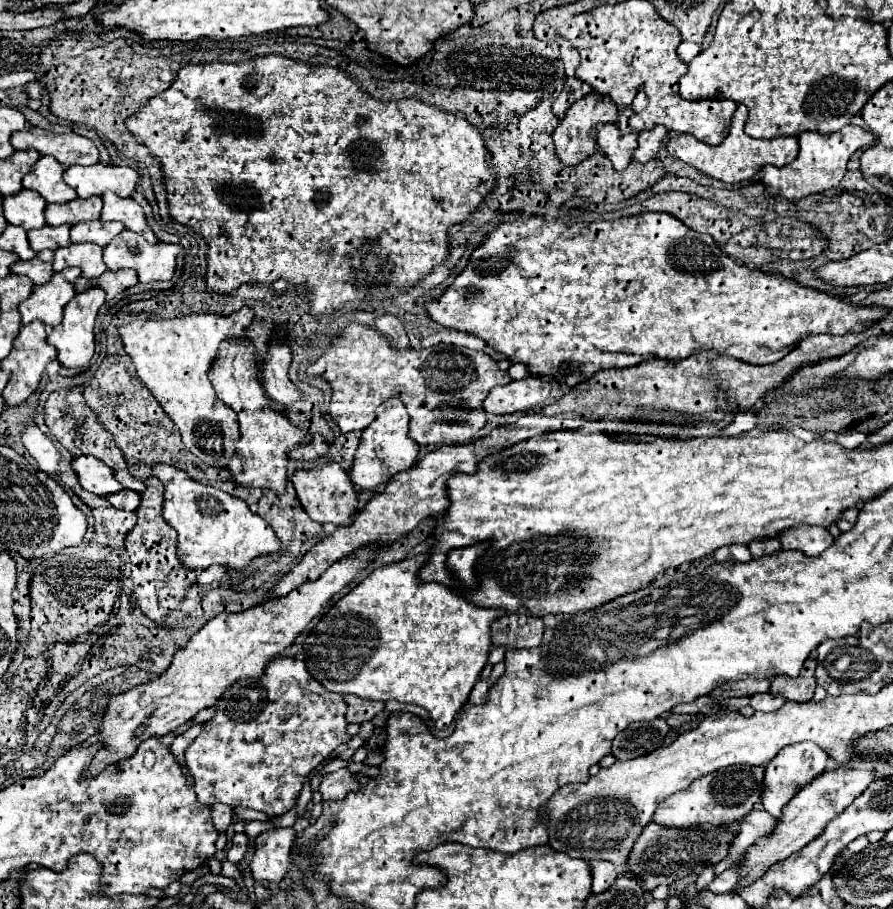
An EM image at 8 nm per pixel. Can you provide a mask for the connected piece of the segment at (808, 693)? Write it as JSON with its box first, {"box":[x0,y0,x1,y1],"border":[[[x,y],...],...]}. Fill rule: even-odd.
{"box":[770,658,816,702],"border":[[[808,658],[798,678],[784,678],[784,676],[774,678],[770,684],[770,692],[780,694],[790,702],[808,702],[812,700],[814,688],[816,688],[814,670],[816,670],[816,660]]]}

